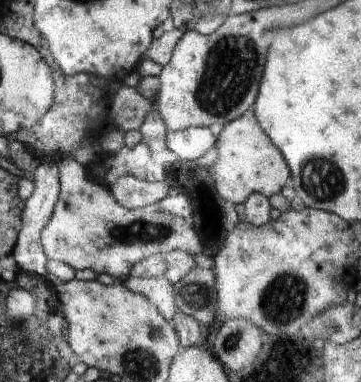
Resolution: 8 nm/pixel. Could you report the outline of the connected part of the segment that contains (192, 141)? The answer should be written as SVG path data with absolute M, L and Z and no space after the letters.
M206 126L168 132L165 138L167 148L174 151L178 160L183 162L202 157L206 149L217 143L217 139Z

